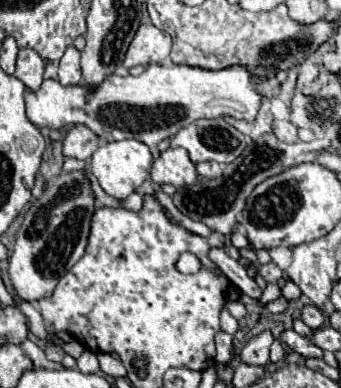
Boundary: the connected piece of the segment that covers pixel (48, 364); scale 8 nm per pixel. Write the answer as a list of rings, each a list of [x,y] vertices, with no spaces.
[[[24,341],[20,347],[22,347],[22,351],[32,359],[32,363],[34,363],[36,367],[44,367],[44,369],[60,369],[60,367],[62,367],[60,363],[48,361],[46,355],[44,355],[44,351],[42,351],[38,345],[34,345],[32,341]]]

